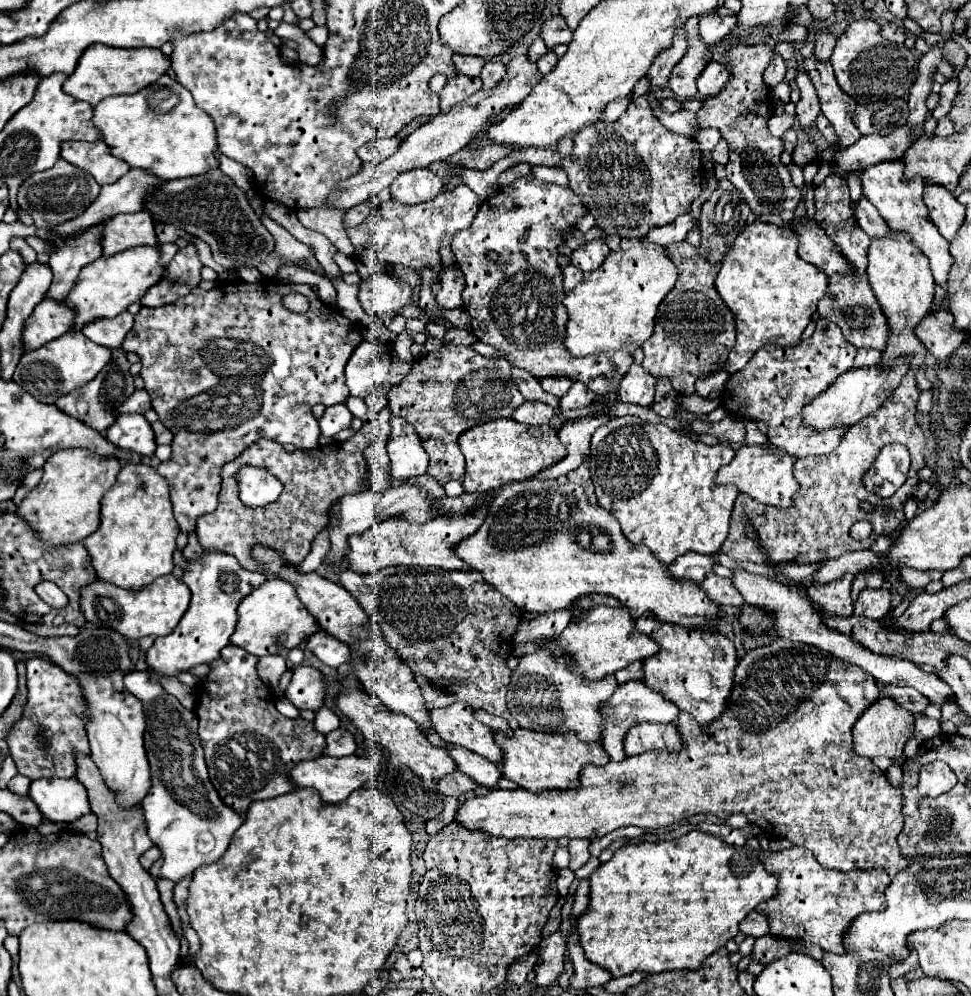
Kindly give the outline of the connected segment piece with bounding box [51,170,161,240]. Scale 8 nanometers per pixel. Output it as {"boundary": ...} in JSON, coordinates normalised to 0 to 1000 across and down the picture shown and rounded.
{"boundary":[[[133,171],[123,183],[106,187],[100,201],[96,203],[96,211],[83,215],[81,219],[75,219],[73,223],[65,223],[57,227],[53,233],[59,235],[63,241],[69,241],[73,237],[79,237],[88,233],[90,229],[102,227],[106,223],[112,223],[120,215],[135,215],[147,211],[143,203],[147,203],[147,189],[162,187],[166,181],[160,181],[147,171]]]}

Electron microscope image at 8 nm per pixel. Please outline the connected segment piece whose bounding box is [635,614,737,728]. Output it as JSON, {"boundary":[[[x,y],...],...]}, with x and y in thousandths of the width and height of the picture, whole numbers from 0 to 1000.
{"boundary":[[[670,616],[654,622],[658,635],[668,637],[681,653],[662,665],[662,683],[668,691],[681,695],[699,713],[716,719],[720,729],[728,731],[745,717],[749,709],[759,671],[759,657],[755,645],[745,637],[728,637],[728,633],[703,633],[685,624],[675,624]]]}

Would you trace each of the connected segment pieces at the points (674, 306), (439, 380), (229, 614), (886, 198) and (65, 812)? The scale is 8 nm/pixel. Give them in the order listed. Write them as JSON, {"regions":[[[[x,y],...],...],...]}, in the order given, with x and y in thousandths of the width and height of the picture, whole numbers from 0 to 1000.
{"regions":[[[[705,241],[687,247],[687,253],[699,271],[699,281],[679,307],[673,337],[660,347],[664,353],[660,367],[670,371],[675,380],[687,378],[701,398],[712,398],[716,396],[716,384],[720,380],[728,380],[747,369],[749,355],[757,345],[757,321],[736,293],[734,283],[740,267],[724,263],[718,249]]],[[[458,345],[454,351],[427,361],[423,373],[411,388],[399,396],[405,418],[415,418],[429,432],[438,454],[442,456],[440,474],[452,484],[460,486],[479,476],[479,460],[473,452],[473,438],[497,424],[524,420],[541,400],[526,384],[526,365],[518,359],[497,359],[483,347]]],[[[209,554],[205,560],[193,564],[186,582],[197,592],[197,606],[180,633],[162,641],[151,653],[151,667],[156,669],[156,679],[160,679],[160,683],[164,683],[166,677],[182,679],[188,673],[226,661],[228,651],[236,647],[236,639],[242,633],[246,604],[275,580],[271,575],[250,571],[236,556]]],[[[928,159],[911,161],[911,163],[905,163],[903,167],[889,171],[889,175],[887,175],[889,195],[907,213],[907,217],[911,219],[916,229],[938,235],[938,239],[946,245],[951,255],[957,259],[963,283],[969,289],[975,289],[975,275],[981,265],[981,259],[977,255],[977,243],[973,239],[969,239],[969,235],[965,233],[963,225],[959,223],[959,219],[955,215],[955,207],[951,203],[951,181],[946,177],[942,177],[940,181],[934,181],[930,177],[930,173],[932,173],[932,165]]],[[[75,781],[75,783],[36,783],[32,785],[30,799],[40,809],[42,817],[46,817],[53,825],[77,825],[79,821],[94,815],[90,793],[88,789]]]]}

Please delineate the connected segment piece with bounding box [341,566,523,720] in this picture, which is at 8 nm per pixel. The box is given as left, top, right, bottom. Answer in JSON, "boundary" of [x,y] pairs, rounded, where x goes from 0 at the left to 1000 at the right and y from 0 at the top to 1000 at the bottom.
{"boundary":[[[401,568],[401,570],[392,570],[388,574],[382,574],[382,576],[366,576],[364,572],[355,572],[351,574],[351,586],[357,588],[355,592],[374,608],[374,612],[378,614],[378,618],[392,631],[394,635],[394,641],[399,641],[401,649],[409,653],[409,657],[415,661],[415,665],[425,673],[425,675],[434,675],[444,687],[448,689],[454,689],[454,693],[458,697],[467,697],[471,699],[471,703],[487,709],[487,713],[499,713],[504,717],[510,717],[510,719],[516,719],[520,723],[526,721],[524,713],[522,713],[522,689],[524,689],[524,679],[526,679],[526,673],[522,671],[522,661],[526,659],[526,653],[528,653],[528,635],[532,633],[535,624],[537,624],[537,612],[524,602],[520,600],[516,594],[512,594],[508,588],[502,588],[499,580],[491,574],[491,572],[483,572],[483,574],[473,574],[473,572],[456,572],[456,570],[427,570],[427,568]]]}

